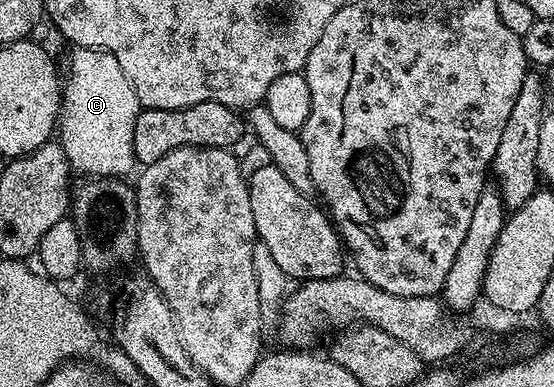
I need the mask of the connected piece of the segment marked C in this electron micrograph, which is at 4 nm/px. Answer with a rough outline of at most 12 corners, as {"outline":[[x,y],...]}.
{"outline":[[71,50],[58,140],[89,178],[137,164],[140,100],[118,59]]}

